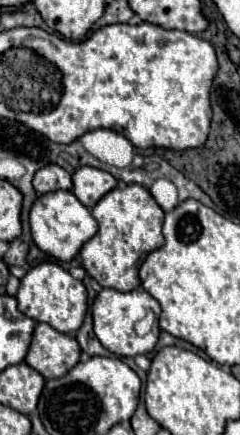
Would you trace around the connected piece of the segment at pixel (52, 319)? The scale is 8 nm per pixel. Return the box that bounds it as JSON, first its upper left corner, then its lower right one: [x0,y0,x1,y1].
[17,262,87,334]

